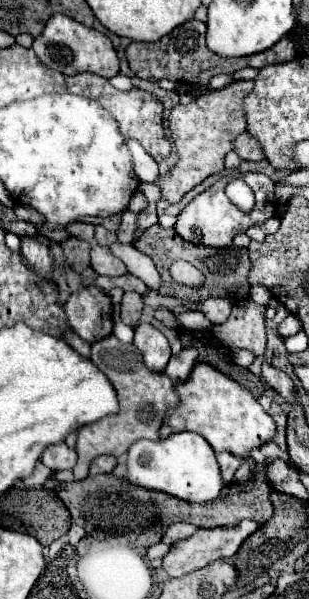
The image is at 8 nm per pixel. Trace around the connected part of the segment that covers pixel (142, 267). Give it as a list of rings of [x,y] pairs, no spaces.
[[[111,243],[111,245],[107,245],[107,249],[111,249],[113,255],[119,257],[127,265],[131,275],[139,277],[149,289],[157,291],[159,273],[147,255],[141,255],[133,245],[123,245],[123,243]]]

